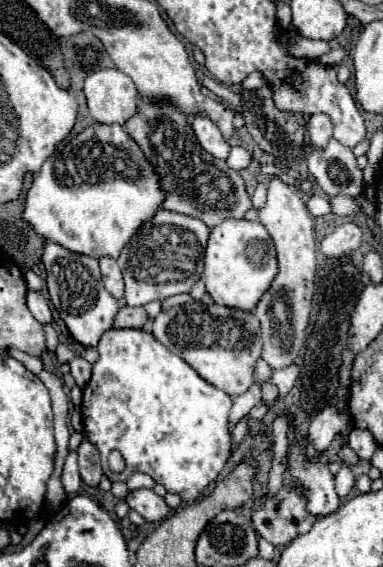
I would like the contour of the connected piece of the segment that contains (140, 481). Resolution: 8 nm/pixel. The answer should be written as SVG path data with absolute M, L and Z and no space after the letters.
M139 472L131 474L129 480L127 480L129 490L137 490L137 488L153 488L153 484L155 484L155 482L153 482L151 476L147 476L147 474L139 474Z

